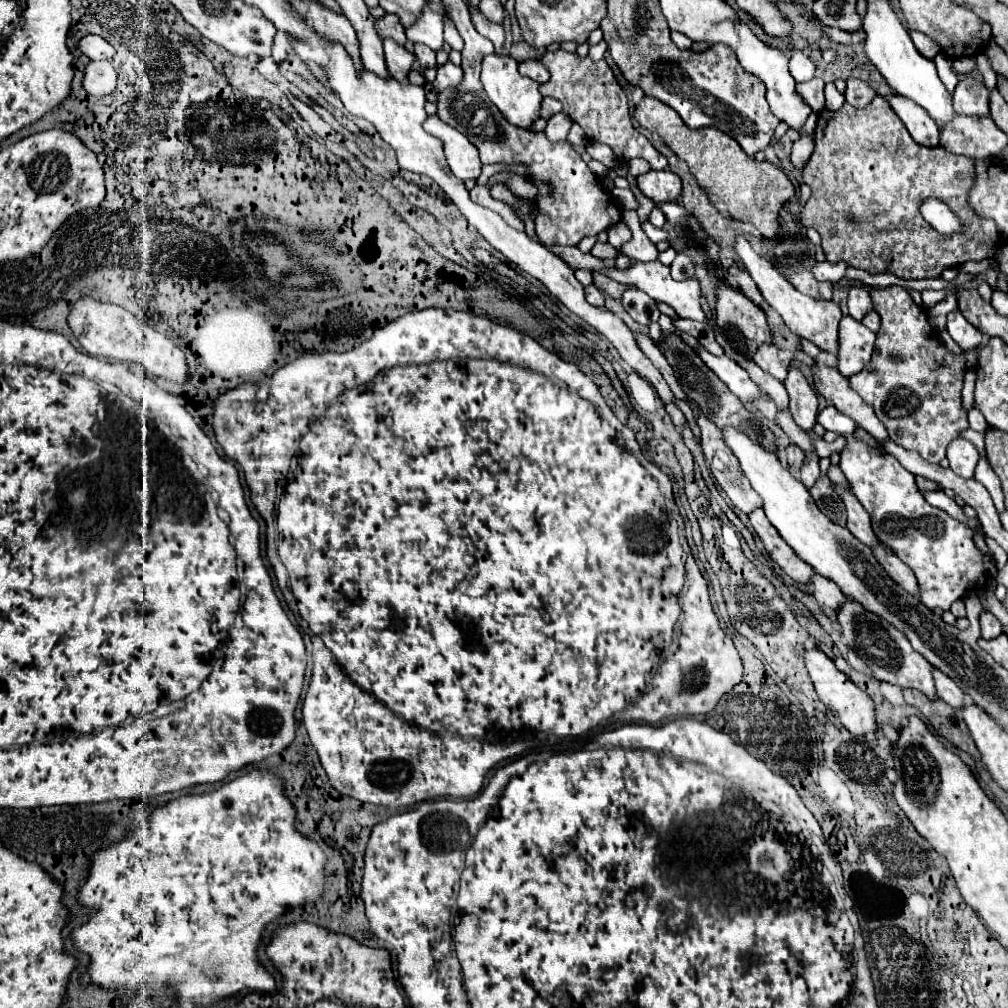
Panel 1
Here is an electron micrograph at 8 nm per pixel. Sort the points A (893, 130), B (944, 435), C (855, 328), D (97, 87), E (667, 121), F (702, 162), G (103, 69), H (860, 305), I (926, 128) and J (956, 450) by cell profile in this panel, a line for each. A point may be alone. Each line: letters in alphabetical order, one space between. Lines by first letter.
A
B
C
D G
E F
H
I
J

